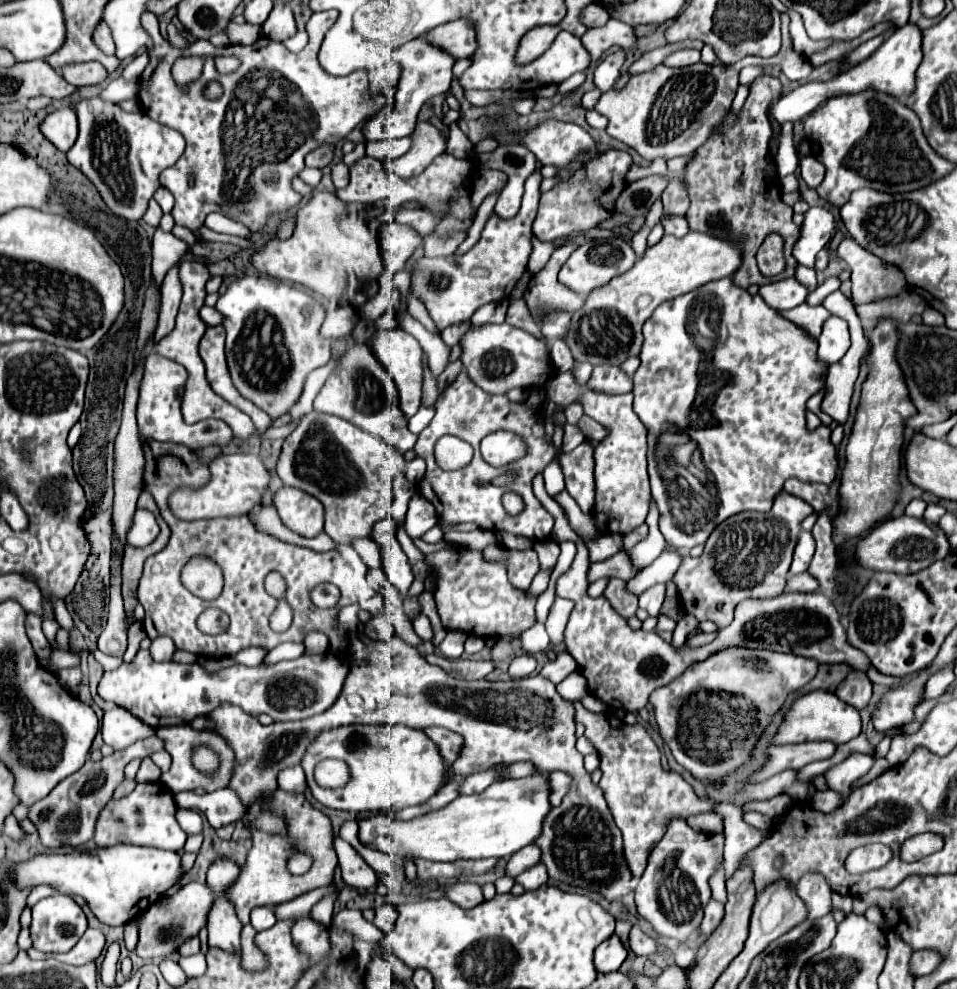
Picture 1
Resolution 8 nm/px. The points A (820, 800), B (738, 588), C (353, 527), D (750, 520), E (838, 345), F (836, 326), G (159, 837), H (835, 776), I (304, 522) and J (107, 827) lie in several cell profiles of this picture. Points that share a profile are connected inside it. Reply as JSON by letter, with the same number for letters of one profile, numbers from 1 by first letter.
{"A":1,"B":2,"C":3,"D":2,"E":4,"F":4,"G":5,"H":6,"I":7,"J":5}

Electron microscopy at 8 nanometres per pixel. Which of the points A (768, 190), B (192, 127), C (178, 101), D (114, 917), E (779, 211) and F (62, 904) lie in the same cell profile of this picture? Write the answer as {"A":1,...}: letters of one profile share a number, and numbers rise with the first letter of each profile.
{"A":1,"B":2,"C":2,"D":3,"E":1,"F":4}

